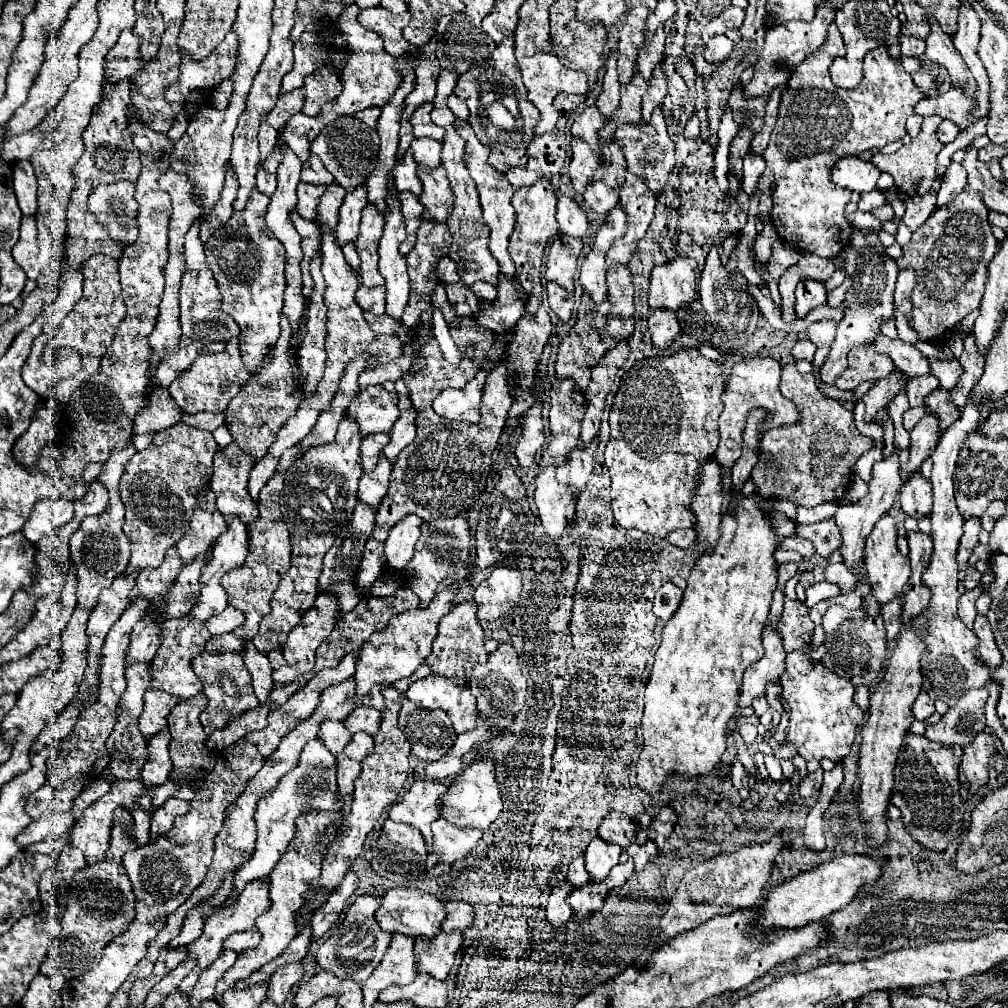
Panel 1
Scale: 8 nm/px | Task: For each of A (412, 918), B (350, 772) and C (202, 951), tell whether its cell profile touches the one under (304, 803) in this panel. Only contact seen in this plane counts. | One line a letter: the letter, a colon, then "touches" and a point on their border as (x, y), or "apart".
A: apart
B: touches (336, 778)
C: touches (241, 890)

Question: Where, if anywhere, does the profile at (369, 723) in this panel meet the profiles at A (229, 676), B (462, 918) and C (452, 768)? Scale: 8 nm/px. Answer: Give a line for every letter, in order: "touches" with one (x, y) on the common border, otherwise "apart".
A: apart
B: apart
C: apart

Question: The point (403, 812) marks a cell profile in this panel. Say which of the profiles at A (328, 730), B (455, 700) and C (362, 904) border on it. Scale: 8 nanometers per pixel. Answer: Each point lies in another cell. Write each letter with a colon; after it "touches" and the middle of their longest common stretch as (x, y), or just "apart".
A: apart
B: apart
C: apart

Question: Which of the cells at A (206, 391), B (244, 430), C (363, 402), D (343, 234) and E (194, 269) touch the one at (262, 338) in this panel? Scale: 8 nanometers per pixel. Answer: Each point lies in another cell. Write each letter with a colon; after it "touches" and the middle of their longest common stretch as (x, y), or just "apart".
A: touches (241, 359)
B: touches (272, 348)
C: apart
D: apart
E: touches (220, 293)

